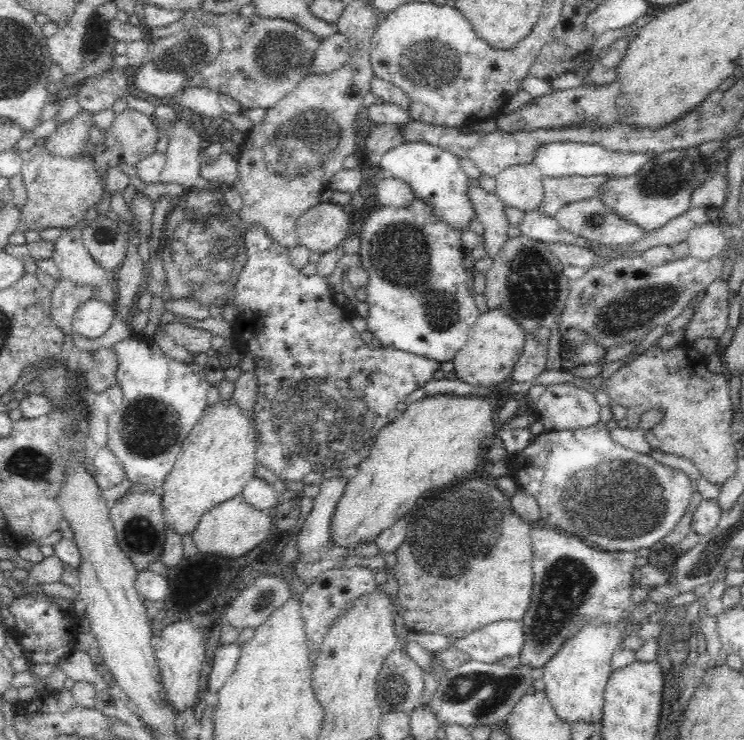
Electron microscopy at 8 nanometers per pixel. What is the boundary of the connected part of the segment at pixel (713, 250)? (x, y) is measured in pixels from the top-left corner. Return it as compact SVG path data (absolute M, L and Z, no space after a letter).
M706 222L689 230L686 244L689 246L689 255L699 260L711 260L718 257L726 246L726 238L719 225Z

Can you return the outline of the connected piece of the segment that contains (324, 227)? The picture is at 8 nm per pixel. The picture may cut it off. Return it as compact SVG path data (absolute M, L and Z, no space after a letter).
M321 202L306 210L296 221L298 245L326 253L340 248L349 237L351 211L332 202Z

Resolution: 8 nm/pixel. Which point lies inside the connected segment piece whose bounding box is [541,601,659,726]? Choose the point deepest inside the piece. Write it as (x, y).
(576, 677)

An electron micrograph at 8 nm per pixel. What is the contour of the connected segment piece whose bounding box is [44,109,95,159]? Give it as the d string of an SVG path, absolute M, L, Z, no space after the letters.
M81 109L69 122L64 122L45 138L44 148L54 157L73 158L85 150L89 131L95 125L92 114Z

